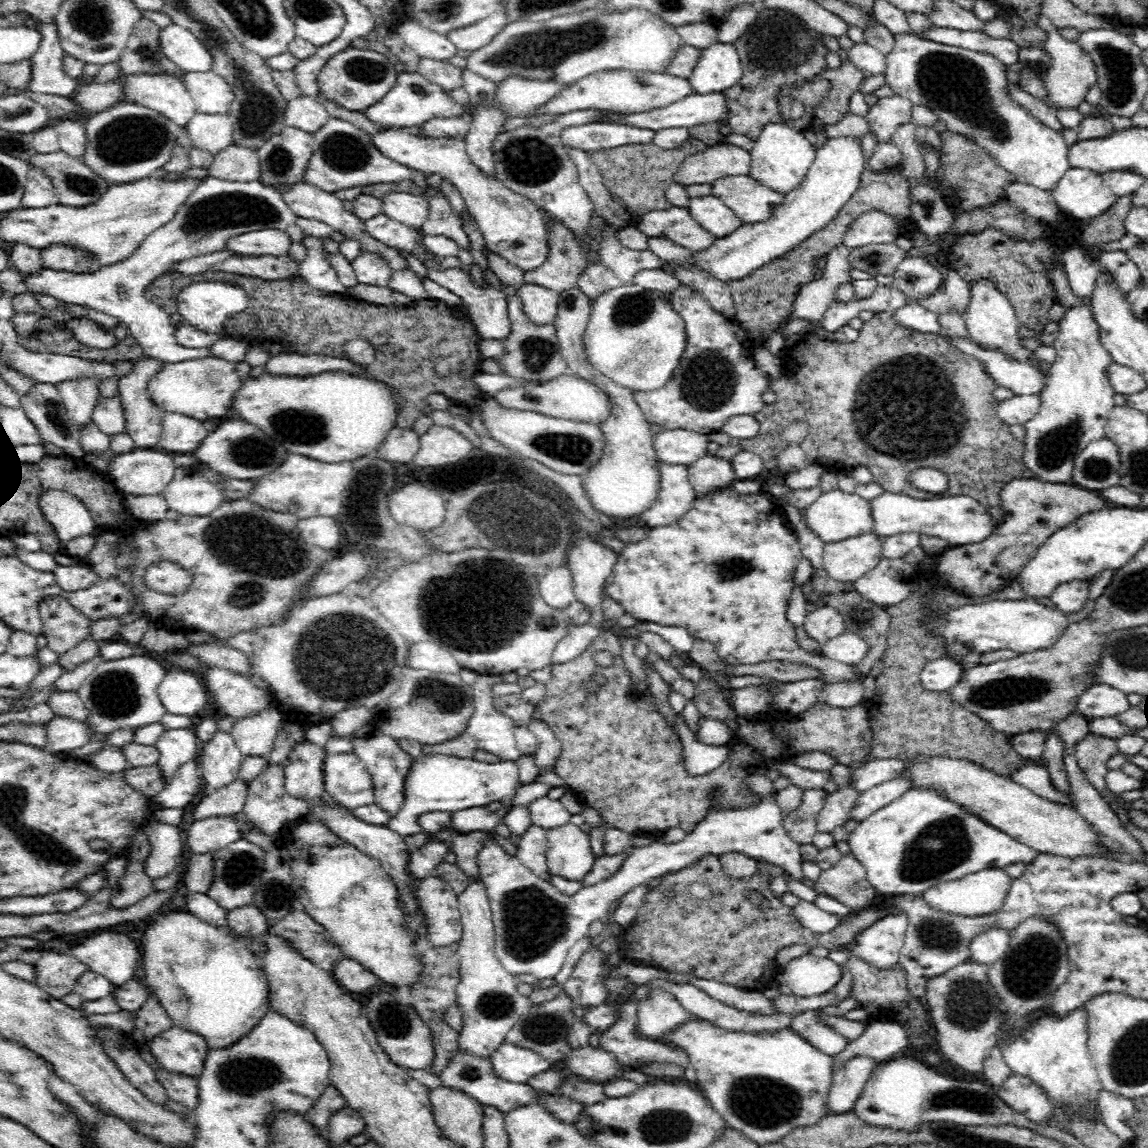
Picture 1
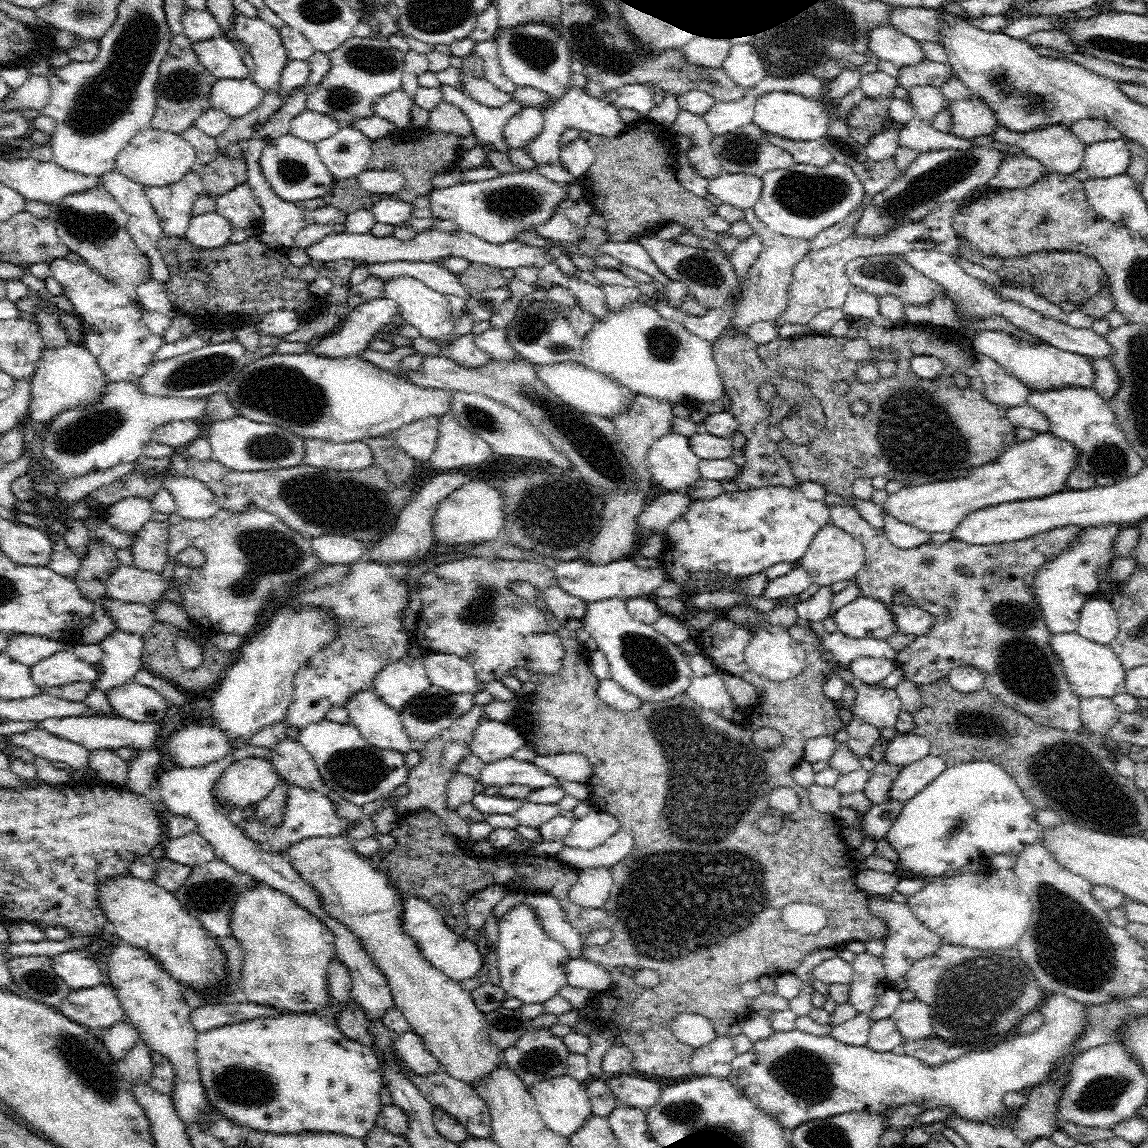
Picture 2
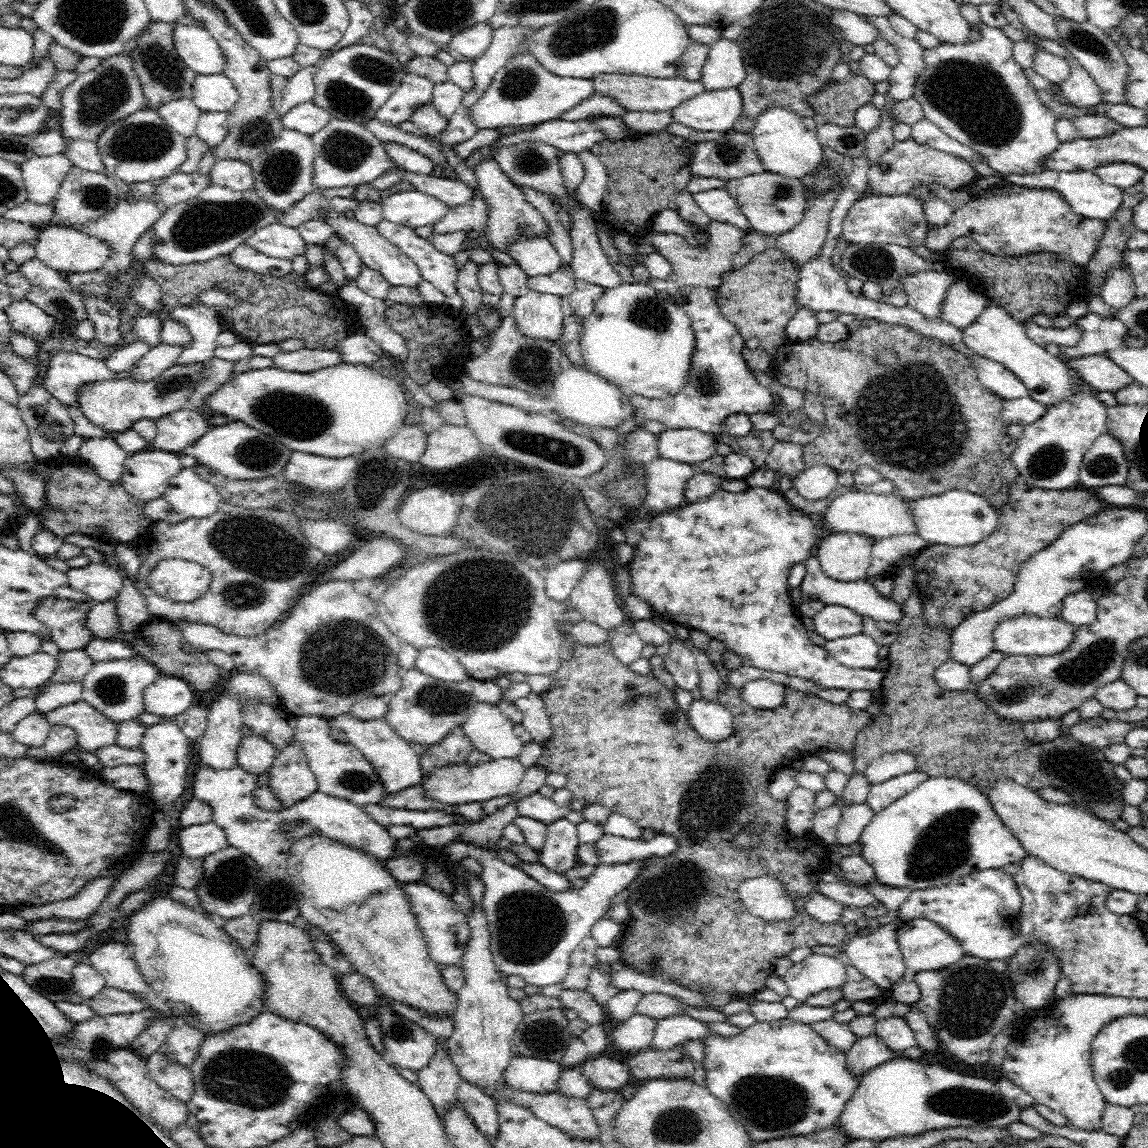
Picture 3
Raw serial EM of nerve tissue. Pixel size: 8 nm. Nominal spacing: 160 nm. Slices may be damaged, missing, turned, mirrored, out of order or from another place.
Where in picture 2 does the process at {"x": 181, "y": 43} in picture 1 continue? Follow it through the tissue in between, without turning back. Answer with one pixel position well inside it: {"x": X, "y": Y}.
{"x": 219, "y": 55}

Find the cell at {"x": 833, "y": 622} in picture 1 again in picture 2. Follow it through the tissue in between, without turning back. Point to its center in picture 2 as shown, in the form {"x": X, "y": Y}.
{"x": 862, "y": 618}

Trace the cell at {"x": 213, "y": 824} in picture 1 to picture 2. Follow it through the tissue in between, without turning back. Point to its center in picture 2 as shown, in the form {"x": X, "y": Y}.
{"x": 193, "y": 851}

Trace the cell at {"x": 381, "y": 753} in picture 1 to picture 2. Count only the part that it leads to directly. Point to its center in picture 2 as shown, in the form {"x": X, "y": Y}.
{"x": 381, "y": 726}

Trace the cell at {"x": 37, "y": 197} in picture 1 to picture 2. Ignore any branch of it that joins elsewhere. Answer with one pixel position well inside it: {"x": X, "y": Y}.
{"x": 99, "y": 106}

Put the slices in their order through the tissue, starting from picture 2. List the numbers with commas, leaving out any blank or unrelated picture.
2, 3, 1

